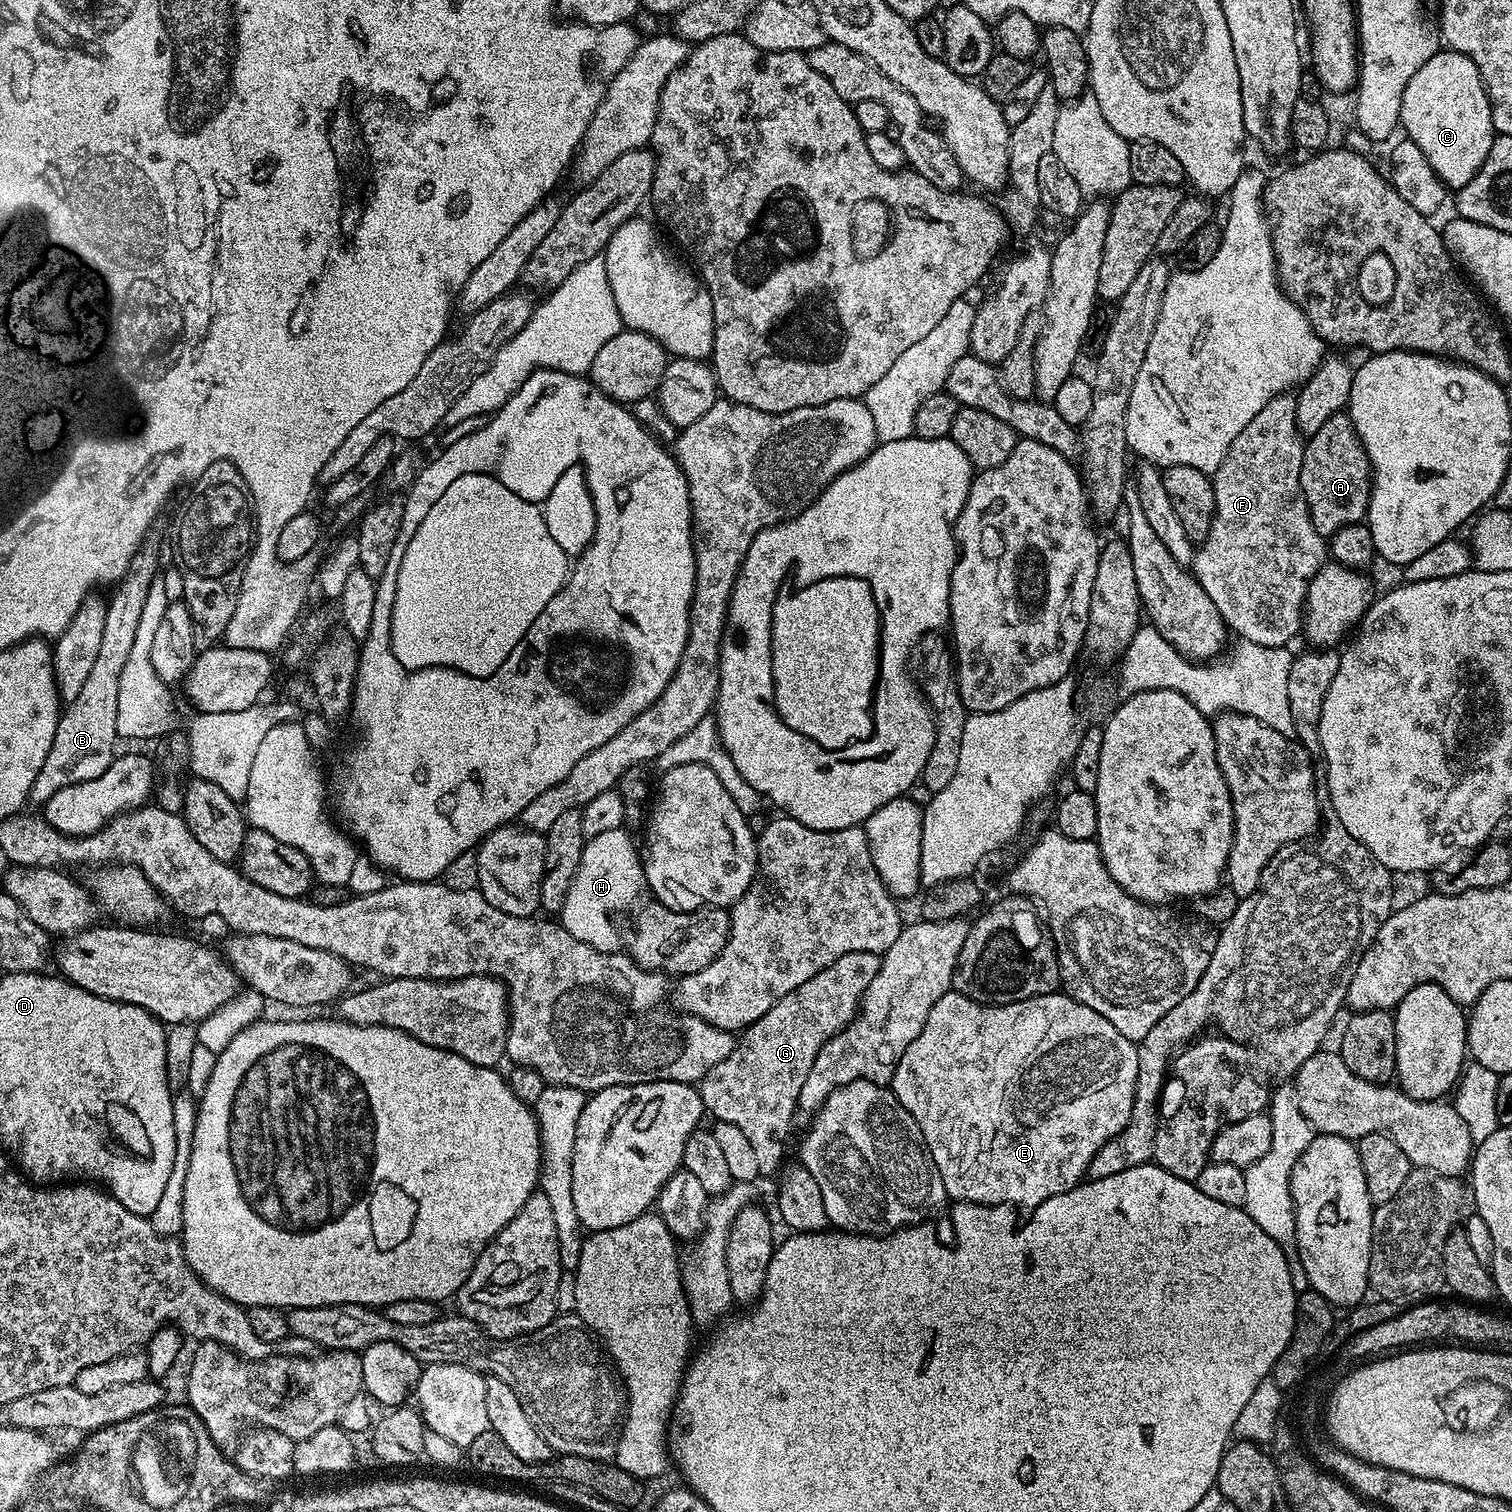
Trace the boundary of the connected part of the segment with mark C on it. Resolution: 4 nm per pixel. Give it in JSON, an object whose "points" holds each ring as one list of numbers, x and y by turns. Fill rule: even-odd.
{"points":[[1437,50,1425,64,1418,66,1418,74,1406,82,1406,90,1400,96,1399,127,1403,135,1416,143,1422,154,1426,154,1430,166,1444,185,1452,190,1466,186,1466,182,1478,174,1482,162,1486,162,1486,154,1490,154,1490,146,1497,135,1492,125,1492,103,1478,74,1478,66,1474,66,1466,54]]}

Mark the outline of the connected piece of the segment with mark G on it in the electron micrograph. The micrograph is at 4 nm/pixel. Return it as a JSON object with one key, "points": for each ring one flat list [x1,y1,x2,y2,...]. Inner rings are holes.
{"points":[[875,952,846,954,838,958,836,964,814,974,810,982,802,982,798,990,790,990,790,994,786,994,786,998,766,1010,766,1014,762,1014,758,1022,743,1029,742,1035,733,1043,730,1054,698,1081,698,1091,705,1113,709,1117,717,1116,715,1119,719,1123,738,1126,738,1130,746,1134,750,1147,758,1158,761,1177,775,1177,779,1173,785,1159,784,1151,788,1148,788,1135,792,1132,788,1123,791,1122,792,1115,797,1115,802,1082,806,1082,806,1074,810,1074,810,1066,814,1066,814,1058,822,1050,824,1043,837,1036,855,1020,860,1000,880,968,880,956]]}

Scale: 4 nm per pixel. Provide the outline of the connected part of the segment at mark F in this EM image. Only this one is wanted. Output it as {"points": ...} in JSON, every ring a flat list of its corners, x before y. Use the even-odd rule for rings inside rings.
{"points":[[1295,395,1276,396,1254,414,1250,426,1234,438,1226,458,1211,477,1216,509,1208,536,1195,549,1190,565,1196,581,1220,611,1225,625,1231,631,1233,628,1241,641,1262,647,1285,647,1292,644,1296,635,1301,635,1304,599,1312,580,1326,563,1325,537,1314,530,1310,510,1300,494,1304,445,1296,426]]}

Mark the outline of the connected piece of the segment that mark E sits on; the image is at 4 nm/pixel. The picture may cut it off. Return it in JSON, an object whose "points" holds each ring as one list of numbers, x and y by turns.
{"points":[[950,990,945,996,938,998,938,1002,934,1002,934,1010,930,1010,930,1018,926,1018,922,1034,918,1034,918,1038,914,1038,910,1046,906,1046,906,1054,902,1054,892,1075,890,1091,896,1096,897,1102,912,1115,914,1122,918,1122,918,1130,922,1130,922,1138,934,1158,934,1166,938,1166,938,1174,942,1174,949,1201,1031,1210,1058,1194,1066,1194,1085,1179,1092,1159,1102,1150,1102,1146,1113,1140,1130,1123,1137,1082,1136,1044,1118,1034,1118,1030,1114,1030,1114,1026,1110,1026,1106,1018,1102,1018,1071,995,1035,996,1033,1000,1023,1000,1017,1004,989,1006]]}

